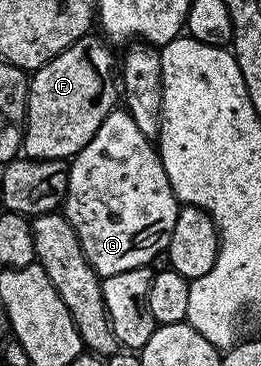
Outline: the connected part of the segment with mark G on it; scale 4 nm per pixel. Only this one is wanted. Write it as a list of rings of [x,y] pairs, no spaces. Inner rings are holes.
[[[125,109],[110,111],[92,141],[69,160],[68,166],[67,189],[60,207],[80,241],[84,257],[99,277],[153,264],[156,256],[167,250],[180,204],[164,173],[157,146],[151,136],[140,133]]]

